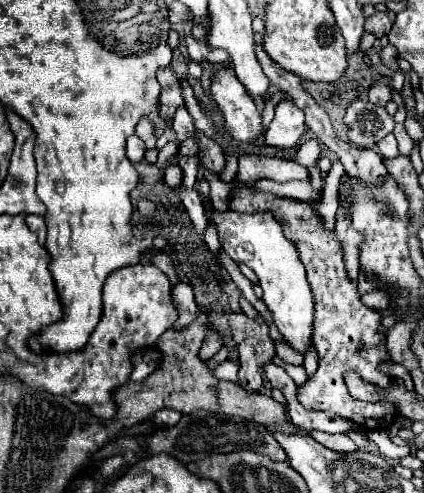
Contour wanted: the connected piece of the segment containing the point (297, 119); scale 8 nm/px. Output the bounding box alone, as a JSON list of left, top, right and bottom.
[264,101,306,149]

